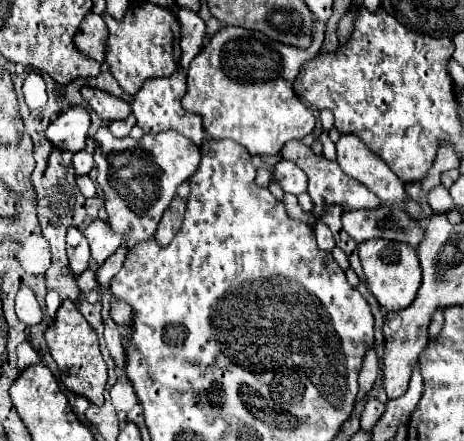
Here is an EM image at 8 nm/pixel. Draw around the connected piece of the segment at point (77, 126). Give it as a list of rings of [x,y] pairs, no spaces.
[[[72,105],[62,111],[56,121],[52,121],[46,129],[46,137],[54,147],[66,149],[70,153],[82,151],[90,127],[90,113],[82,105]]]

